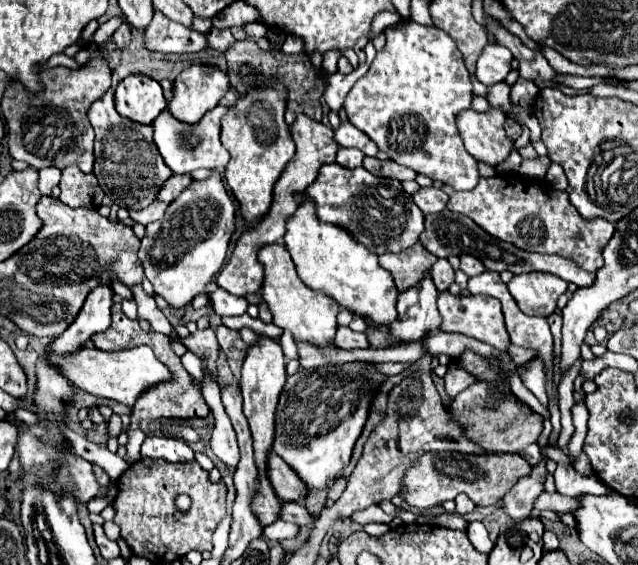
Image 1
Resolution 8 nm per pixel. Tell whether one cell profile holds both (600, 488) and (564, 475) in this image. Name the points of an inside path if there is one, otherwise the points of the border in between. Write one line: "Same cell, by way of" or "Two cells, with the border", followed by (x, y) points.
Same cell, by way of (568, 482)

